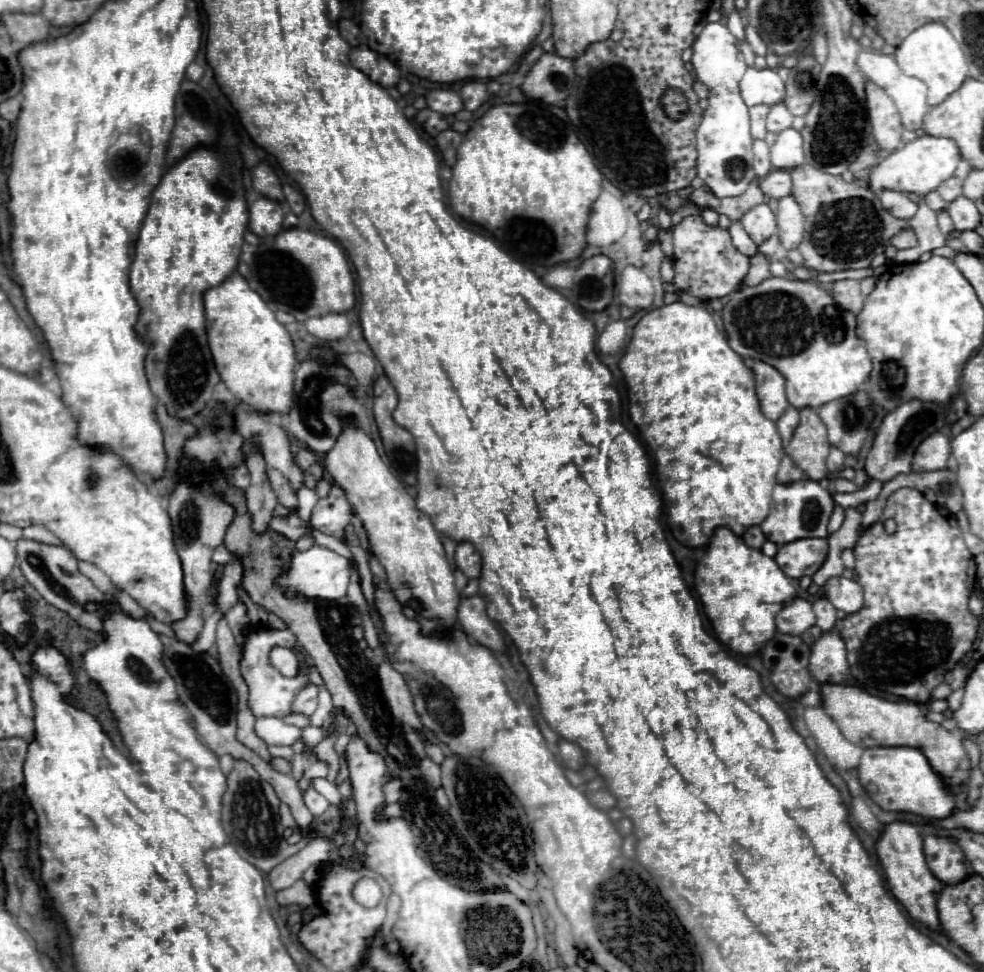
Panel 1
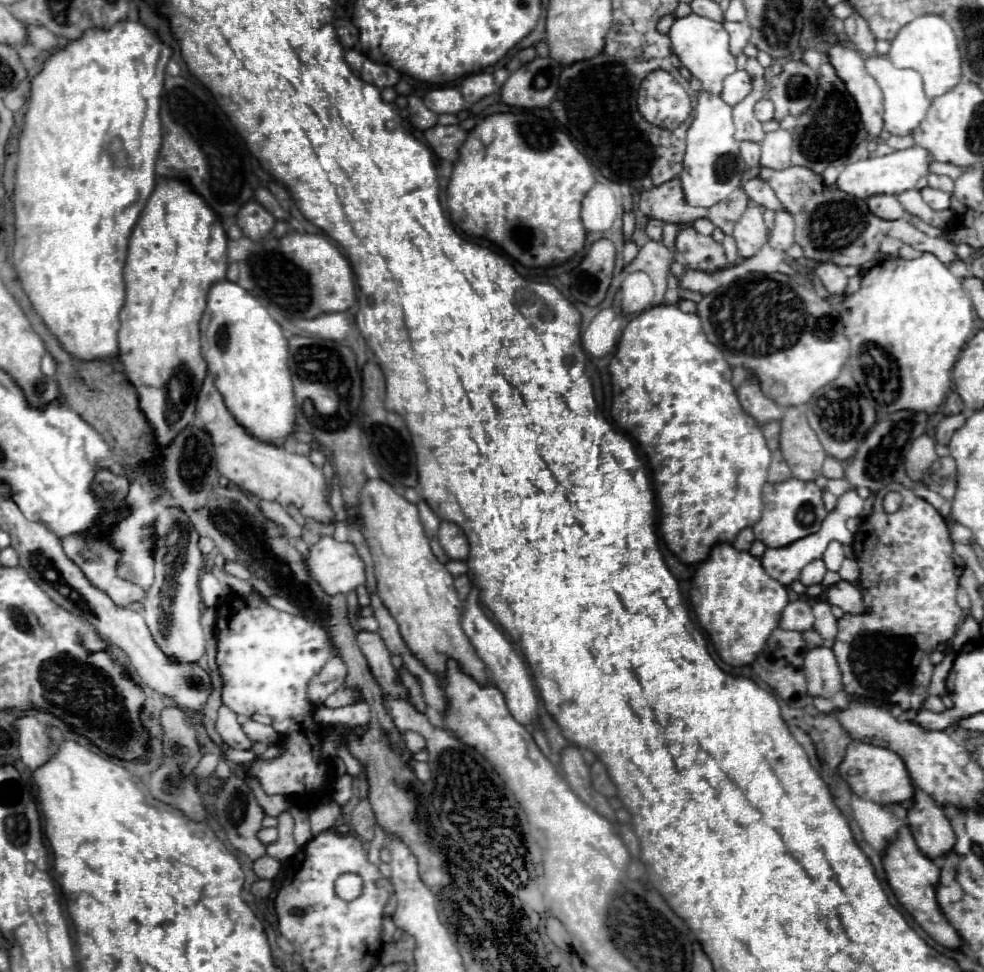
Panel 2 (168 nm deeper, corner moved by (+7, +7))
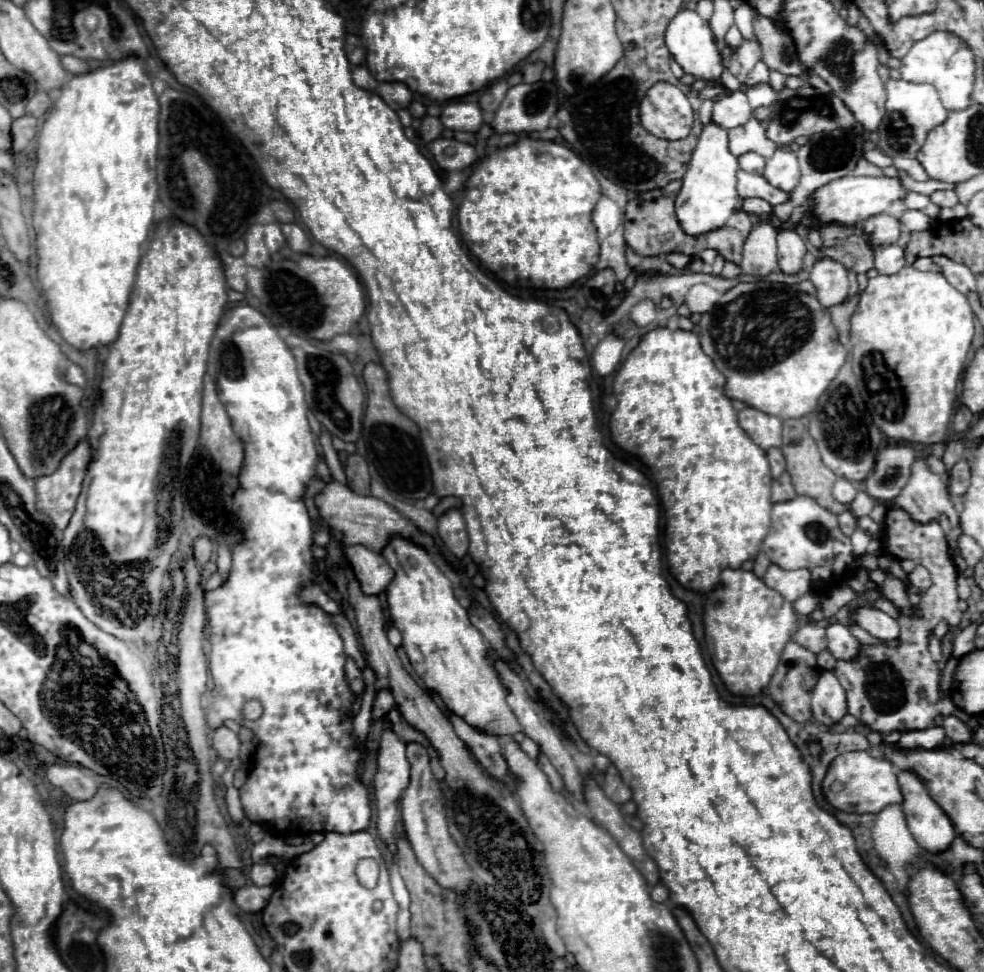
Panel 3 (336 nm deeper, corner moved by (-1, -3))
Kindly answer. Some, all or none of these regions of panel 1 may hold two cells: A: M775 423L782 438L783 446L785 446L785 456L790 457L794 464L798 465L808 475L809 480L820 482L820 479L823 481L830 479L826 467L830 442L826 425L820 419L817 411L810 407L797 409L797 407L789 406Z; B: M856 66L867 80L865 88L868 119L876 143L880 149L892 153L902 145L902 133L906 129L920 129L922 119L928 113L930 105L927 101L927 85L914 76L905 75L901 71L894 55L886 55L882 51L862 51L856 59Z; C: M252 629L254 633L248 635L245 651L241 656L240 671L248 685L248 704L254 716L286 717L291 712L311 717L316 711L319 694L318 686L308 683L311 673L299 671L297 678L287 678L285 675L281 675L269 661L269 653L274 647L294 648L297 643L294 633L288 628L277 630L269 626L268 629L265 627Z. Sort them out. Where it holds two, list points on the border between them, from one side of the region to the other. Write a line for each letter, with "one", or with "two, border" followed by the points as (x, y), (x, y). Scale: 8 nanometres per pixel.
A: two, border (799, 409), (799, 420), (787, 446)
B: two, border (867, 82), (871, 81), (877, 84), (891, 98), (904, 126)
C: two, border (308, 683), (293, 697), (290, 706), (291, 711)

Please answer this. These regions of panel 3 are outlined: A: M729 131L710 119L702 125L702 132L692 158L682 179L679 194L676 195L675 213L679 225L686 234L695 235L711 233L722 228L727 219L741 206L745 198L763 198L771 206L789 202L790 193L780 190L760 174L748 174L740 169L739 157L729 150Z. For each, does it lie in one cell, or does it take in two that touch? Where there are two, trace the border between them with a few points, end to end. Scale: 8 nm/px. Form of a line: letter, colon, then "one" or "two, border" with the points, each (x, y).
A: two, border (739, 168), (735, 174), (735, 188), (741, 199)

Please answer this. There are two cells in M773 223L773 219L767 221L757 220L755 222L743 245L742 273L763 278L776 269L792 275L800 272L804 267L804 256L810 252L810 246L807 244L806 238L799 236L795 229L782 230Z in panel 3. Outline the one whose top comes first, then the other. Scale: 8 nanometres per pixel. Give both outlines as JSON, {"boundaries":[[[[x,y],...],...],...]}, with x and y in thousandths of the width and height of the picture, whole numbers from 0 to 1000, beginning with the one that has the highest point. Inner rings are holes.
{"boundaries":[[[[786,225],[767,228],[755,252],[754,281],[775,286],[791,277],[790,245],[794,235],[786,229]]],[[[794,236],[790,254],[791,277],[803,283],[813,280],[817,275],[817,263],[823,259],[819,245],[812,243],[808,236]]]]}

